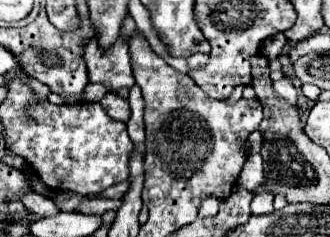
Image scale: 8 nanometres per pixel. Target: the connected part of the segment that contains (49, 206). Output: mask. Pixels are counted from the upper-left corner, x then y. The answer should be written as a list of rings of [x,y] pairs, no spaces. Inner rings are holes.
[[[36,193],[22,195],[20,201],[28,207],[30,213],[36,213],[36,215],[56,215],[60,211],[58,205],[52,199],[42,197],[42,195],[36,195]]]

